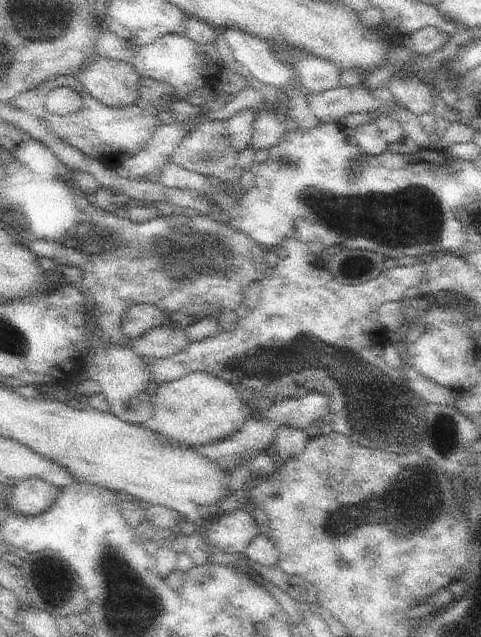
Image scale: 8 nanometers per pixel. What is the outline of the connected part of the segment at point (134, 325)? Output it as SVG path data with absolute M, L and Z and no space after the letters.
M134 304L122 318L124 336L135 342L149 330L168 322L169 316L152 304Z

